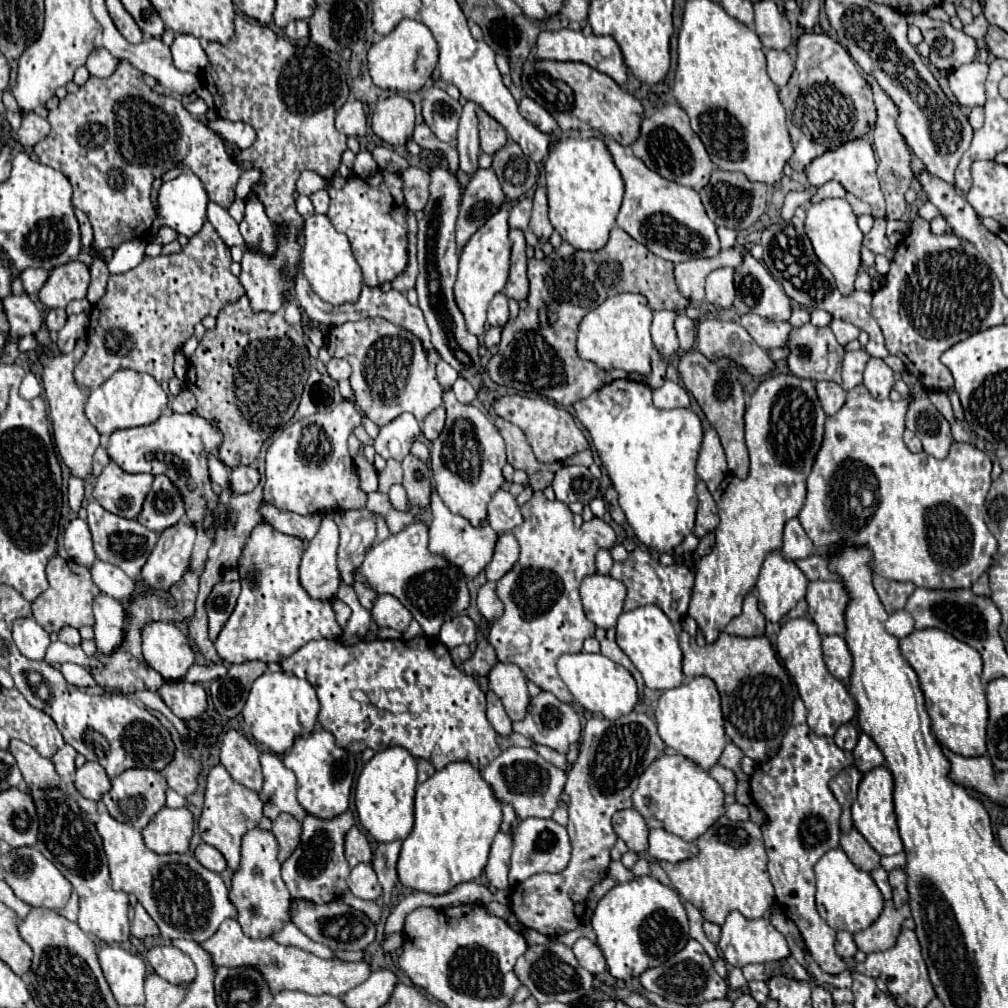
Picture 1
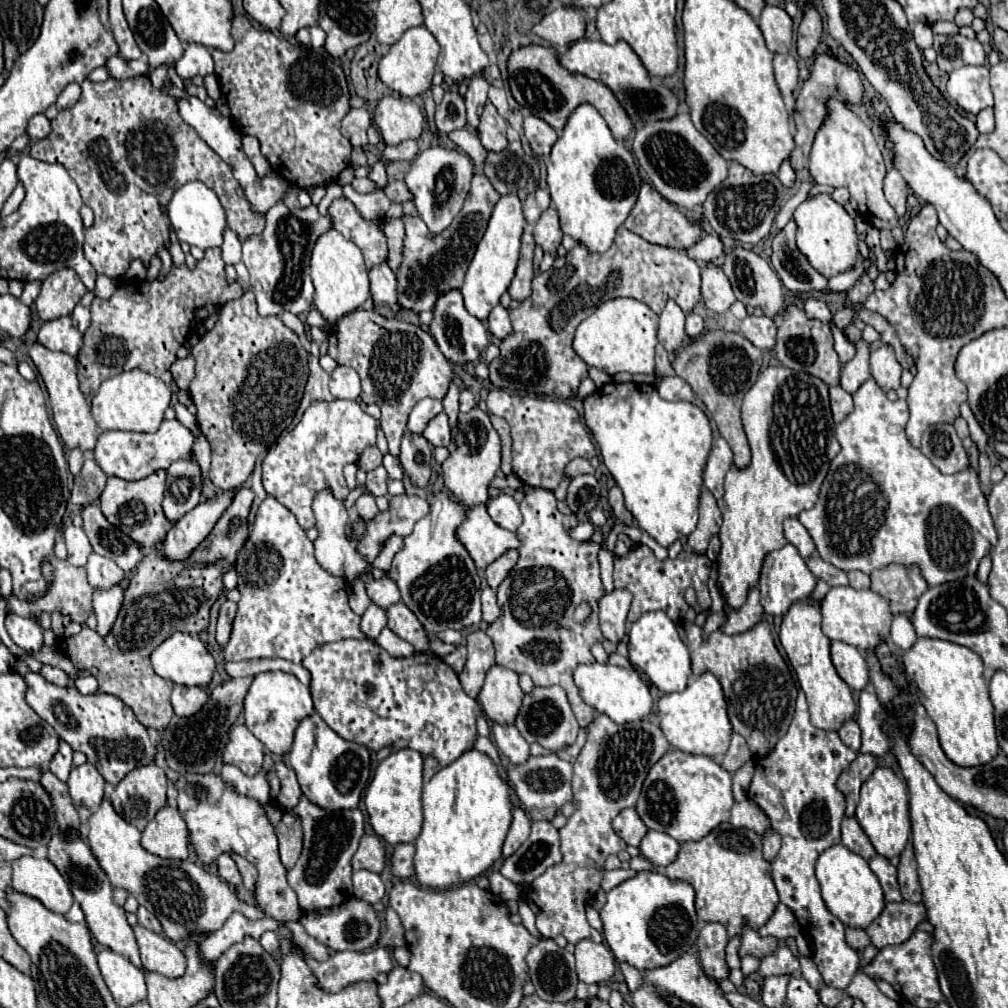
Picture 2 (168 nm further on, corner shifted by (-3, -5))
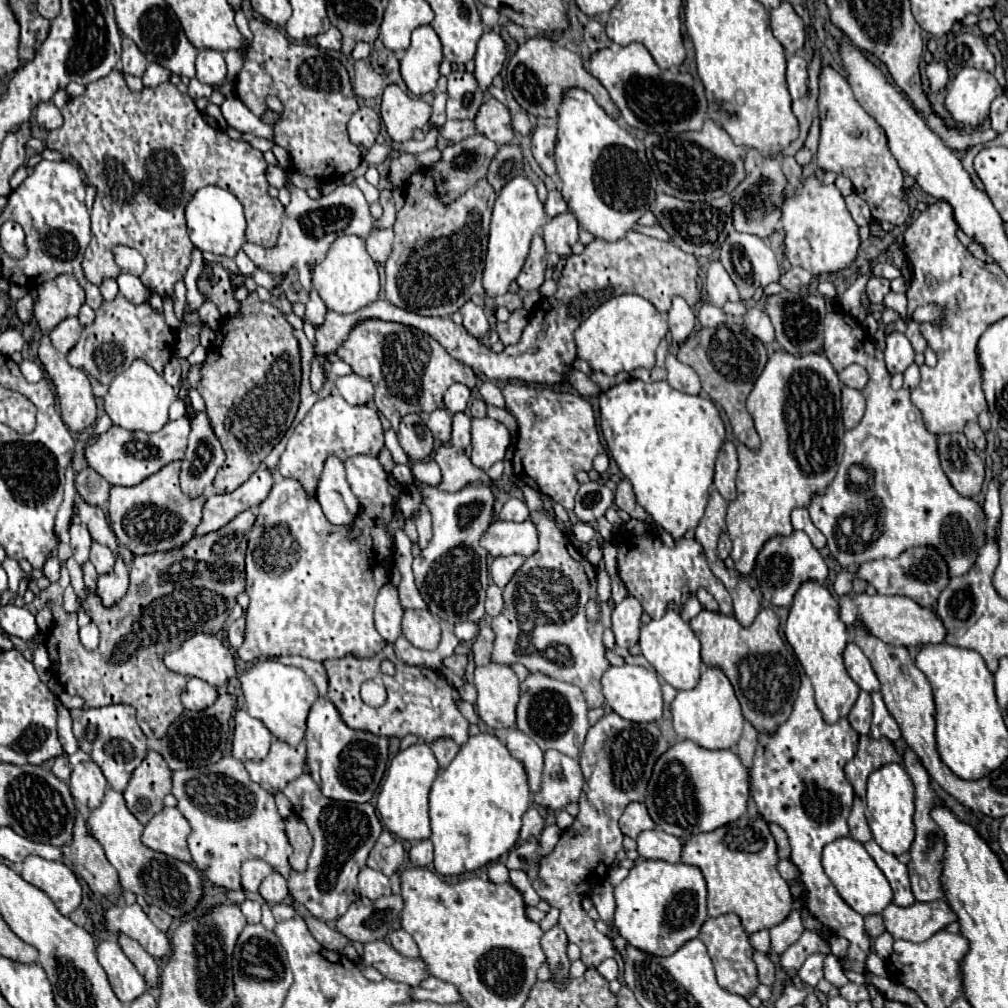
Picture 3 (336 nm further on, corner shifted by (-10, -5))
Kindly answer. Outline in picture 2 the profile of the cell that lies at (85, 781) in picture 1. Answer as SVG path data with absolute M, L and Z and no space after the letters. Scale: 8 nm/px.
M83 763L79 767L73 767L71 775L67 779L67 785L69 785L69 795L75 805L95 809L103 799L105 779L91 763Z

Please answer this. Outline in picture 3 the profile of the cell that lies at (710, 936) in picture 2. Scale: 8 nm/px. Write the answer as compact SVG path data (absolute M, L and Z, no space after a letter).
M728 913L728 915L720 915L716 919L708 919L702 925L698 939L708 947L708 953L710 953L710 959L714 963L716 979L718 979L720 987L724 987L730 993L750 997L758 985L756 965L752 961L752 947L748 943L748 935L742 931L738 915Z

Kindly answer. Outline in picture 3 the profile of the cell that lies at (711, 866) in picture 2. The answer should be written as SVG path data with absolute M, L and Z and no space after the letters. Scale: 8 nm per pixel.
M742 815L710 833L688 837L682 847L682 863L702 871L708 883L708 915L720 917L724 913L736 913L746 933L774 927L792 911L788 883L776 869L776 843L764 819L752 821Z

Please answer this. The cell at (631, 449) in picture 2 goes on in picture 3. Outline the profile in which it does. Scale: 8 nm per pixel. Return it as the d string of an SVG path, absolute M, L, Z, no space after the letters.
M630 379L600 393L600 421L608 451L622 475L632 483L638 505L642 505L654 523L674 539L684 537L688 529L696 529L708 503L714 461L726 435L716 405L700 395L678 393L670 389L666 381L644 383L640 379Z

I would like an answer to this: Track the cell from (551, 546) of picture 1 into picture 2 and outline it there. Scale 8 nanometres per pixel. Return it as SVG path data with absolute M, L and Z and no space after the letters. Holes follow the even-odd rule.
M533 489L527 493L521 501L521 513L523 523L517 529L521 539L519 561L497 589L501 615L487 629L495 645L495 661L515 673L531 675L533 683L539 687L561 685L567 691L579 725L587 727L595 719L595 709L579 697L573 671L581 663L595 663L591 645L603 641L597 621L597 603L599 597L605 595L597 563L601 545L593 541L581 543L569 537L567 527L575 527L577 519L573 513L559 513L557 499L547 489ZM581 601L587 601L593 613L585 623L575 623L573 611Z

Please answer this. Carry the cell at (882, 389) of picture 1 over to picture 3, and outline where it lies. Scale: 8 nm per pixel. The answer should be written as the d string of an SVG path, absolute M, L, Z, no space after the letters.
M892 333L886 337L884 359L886 359L886 369L890 375L904 373L912 365L914 349L910 341L904 337L904 333Z

